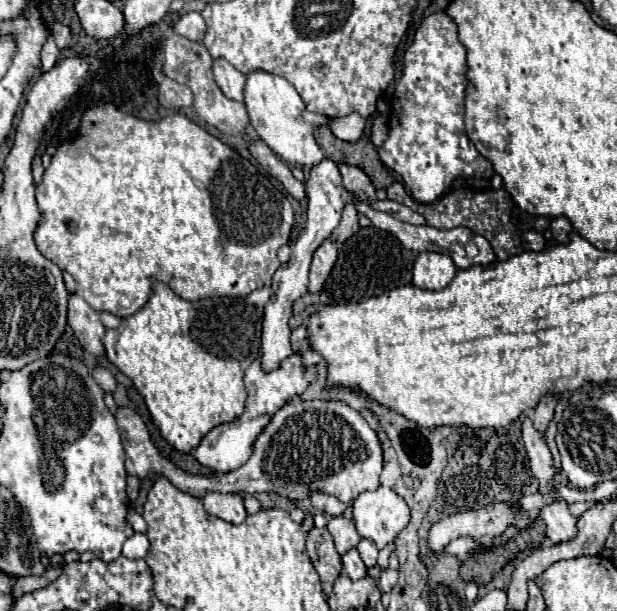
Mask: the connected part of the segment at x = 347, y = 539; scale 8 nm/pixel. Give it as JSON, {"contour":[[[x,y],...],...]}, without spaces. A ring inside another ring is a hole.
{"contour":[[[332,516],[328,520],[328,530],[334,538],[338,554],[346,554],[348,550],[356,548],[356,544],[360,542],[360,534],[356,532],[356,526],[346,516]]]}

